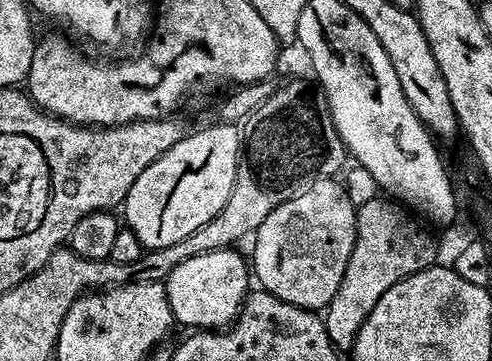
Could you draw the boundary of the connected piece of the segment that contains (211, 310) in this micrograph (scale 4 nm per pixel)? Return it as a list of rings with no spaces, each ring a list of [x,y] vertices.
[[[228,248],[205,252],[201,256],[193,256],[193,260],[185,260],[185,264],[177,264],[177,268],[167,274],[167,299],[178,325],[214,330],[226,328],[234,322],[249,293],[249,262],[237,251],[238,249]]]

